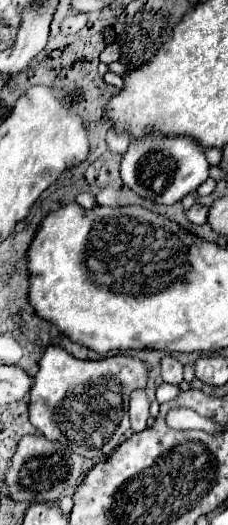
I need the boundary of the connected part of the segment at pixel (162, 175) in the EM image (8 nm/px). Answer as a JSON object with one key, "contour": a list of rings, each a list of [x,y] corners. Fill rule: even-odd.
{"contour":[[[147,129],[143,137],[131,139],[129,149],[121,159],[119,173],[123,183],[139,197],[153,203],[173,205],[187,193],[195,193],[195,189],[205,179],[209,179],[209,163],[205,159],[203,147],[193,137],[159,135],[155,133],[155,129]]]}

